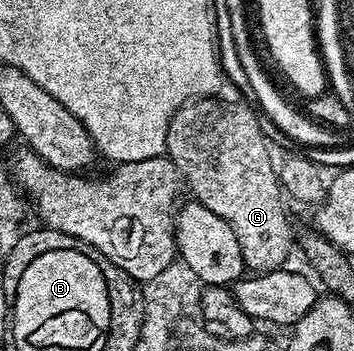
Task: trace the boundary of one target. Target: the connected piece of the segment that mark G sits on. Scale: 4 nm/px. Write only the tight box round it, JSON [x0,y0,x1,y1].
[166,98,293,275]

